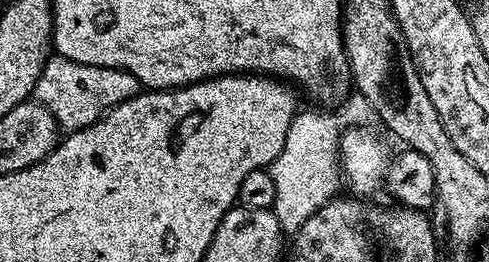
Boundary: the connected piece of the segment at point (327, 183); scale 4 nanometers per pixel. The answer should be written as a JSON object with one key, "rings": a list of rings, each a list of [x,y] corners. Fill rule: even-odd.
{"rings":[[[359,93],[352,94],[347,98],[342,100],[343,105],[338,109],[338,111],[305,111],[302,110],[298,112],[296,118],[293,119],[291,123],[291,127],[288,129],[287,140],[284,141],[284,149],[283,152],[279,153],[279,157],[270,164],[269,170],[272,173],[272,181],[275,182],[275,205],[272,210],[276,212],[278,215],[278,219],[280,221],[280,227],[284,234],[294,235],[297,231],[302,227],[303,222],[307,221],[308,217],[311,217],[311,214],[317,212],[319,208],[322,207],[323,204],[329,202],[334,196],[338,194],[338,187],[341,187],[341,170],[340,170],[340,142],[341,135],[343,131],[351,126],[364,126],[370,124],[371,121],[374,122],[376,120],[376,112],[370,107],[369,102],[366,98],[362,97]]]}

